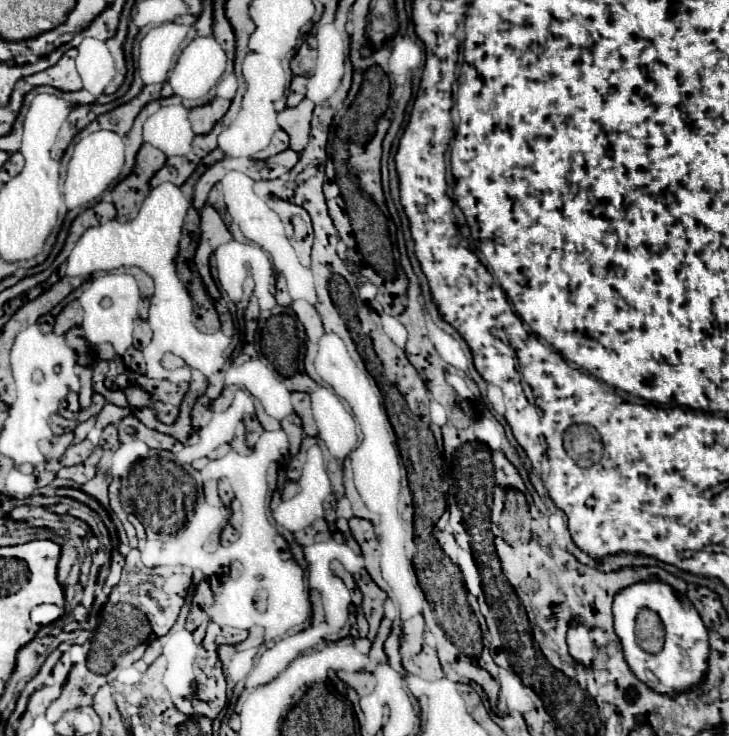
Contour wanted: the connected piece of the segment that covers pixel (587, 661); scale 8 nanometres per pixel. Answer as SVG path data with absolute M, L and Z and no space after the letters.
M575 620L575 624L571 624L571 628L567 632L567 644L569 644L571 656L579 664L583 664L583 666L593 664L593 658L595 658L593 638L589 634L589 628L583 628L583 624L579 620Z

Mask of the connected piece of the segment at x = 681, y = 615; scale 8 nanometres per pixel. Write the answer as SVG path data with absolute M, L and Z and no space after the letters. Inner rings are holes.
M641 582L629 588L623 588L623 592L619 592L613 602L613 616L615 616L615 632L621 640L625 660L631 672L649 690L661 696L675 698L675 696L681 696L683 692L697 688L705 680L707 668L709 668L707 628L699 618L697 610L693 608L693 604L685 596L677 594L671 586L663 582ZM643 608L657 612L657 616L665 626L665 646L655 656L643 652L635 642L635 618Z

